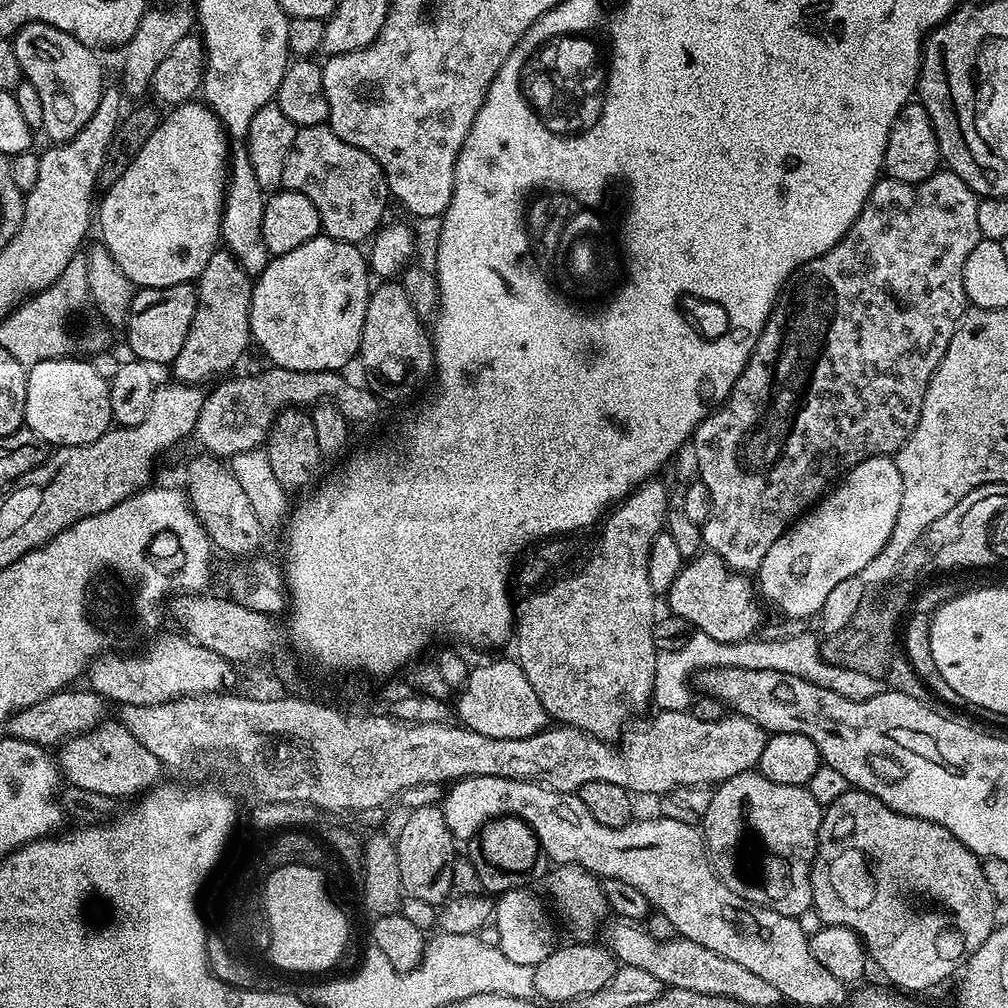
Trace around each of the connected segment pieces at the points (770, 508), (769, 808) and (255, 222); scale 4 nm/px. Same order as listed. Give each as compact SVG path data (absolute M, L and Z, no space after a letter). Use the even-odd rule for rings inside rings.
M937 170L933 176L917 184L881 178L872 187L863 210L848 233L834 247L826 250L826 254L797 268L784 283L780 295L776 297L776 304L764 323L756 348L750 354L738 382L734 382L728 399L717 407L720 408L717 412L709 411L705 415L690 441L690 448L696 451L696 468L700 471L697 472L698 478L706 486L706 490L710 490L712 503L710 518L702 525L704 548L722 557L731 571L741 574L759 573L762 558L766 558L766 550L770 550L770 546L778 542L780 535L793 521L803 516L851 468L858 466L858 462L866 462L866 458L892 456L908 441L914 426L918 426L930 378L936 373L936 367L942 362L950 346L950 338L954 338L956 327L970 308L964 289L964 267L966 258L970 258L970 250L974 250L974 246L978 246L982 239L978 230L979 205L980 200L970 190L970 186L966 186L966 182L958 178L958 174L947 170Z
M758 770L734 774L734 778L715 785L710 798L710 806L706 806L702 810L702 816L704 816L702 835L704 846L708 850L708 861L711 862L712 868L718 874L720 881L726 886L730 886L730 890L734 890L734 894L746 898L751 904L757 904L763 908L774 910L778 914L786 914L797 918L803 917L803 912L812 908L812 862L816 858L816 843L820 833L820 824L824 820L824 813L822 805L814 798L814 794L810 794L807 786L803 784L786 786L782 782L774 782L770 778L766 778Z
M247 147L231 149L230 163L226 168L227 184L224 190L224 215L220 217L220 239L223 247L232 253L232 256L246 270L250 277L257 277L266 270L270 259L266 250L266 242L262 238L262 226L260 225L259 210L263 208L265 197L262 195L258 182L254 178L254 168L250 166ZM232 208L253 208L252 213L232 212Z

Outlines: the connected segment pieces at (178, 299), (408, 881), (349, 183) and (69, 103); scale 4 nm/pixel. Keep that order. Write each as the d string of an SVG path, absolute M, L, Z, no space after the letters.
M179 284L165 288L141 288L133 295L128 308L126 329L128 328L128 348L133 357L149 366L171 365L190 334L190 322L194 322L196 290L192 284Z
M436 804L411 809L407 815L409 816L405 818L404 825L400 828L400 833L395 833L394 836L396 854L398 856L400 891L404 896L422 898L422 902L430 902L439 906L449 899L450 893L453 891L452 864L454 853L452 854L452 844L454 845L454 838L446 826L446 818L442 814L442 810Z
M327 123L306 126L297 131L292 152L286 154L282 185L287 191L306 194L306 198L314 202L323 235L357 246L363 245L364 239L367 241L375 237L385 219L384 211L390 205L388 183L382 166L378 166L366 150L358 150L342 142L342 138L338 138Z
M23 24L11 37L14 58L18 58L21 77L37 90L42 102L41 129L52 144L65 144L98 110L98 102L106 87L104 68L95 51L87 48L78 38L49 24Z

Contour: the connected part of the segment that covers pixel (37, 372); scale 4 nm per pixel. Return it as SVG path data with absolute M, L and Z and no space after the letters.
M87 359L43 360L28 368L24 423L49 446L93 444L113 427L110 390Z

